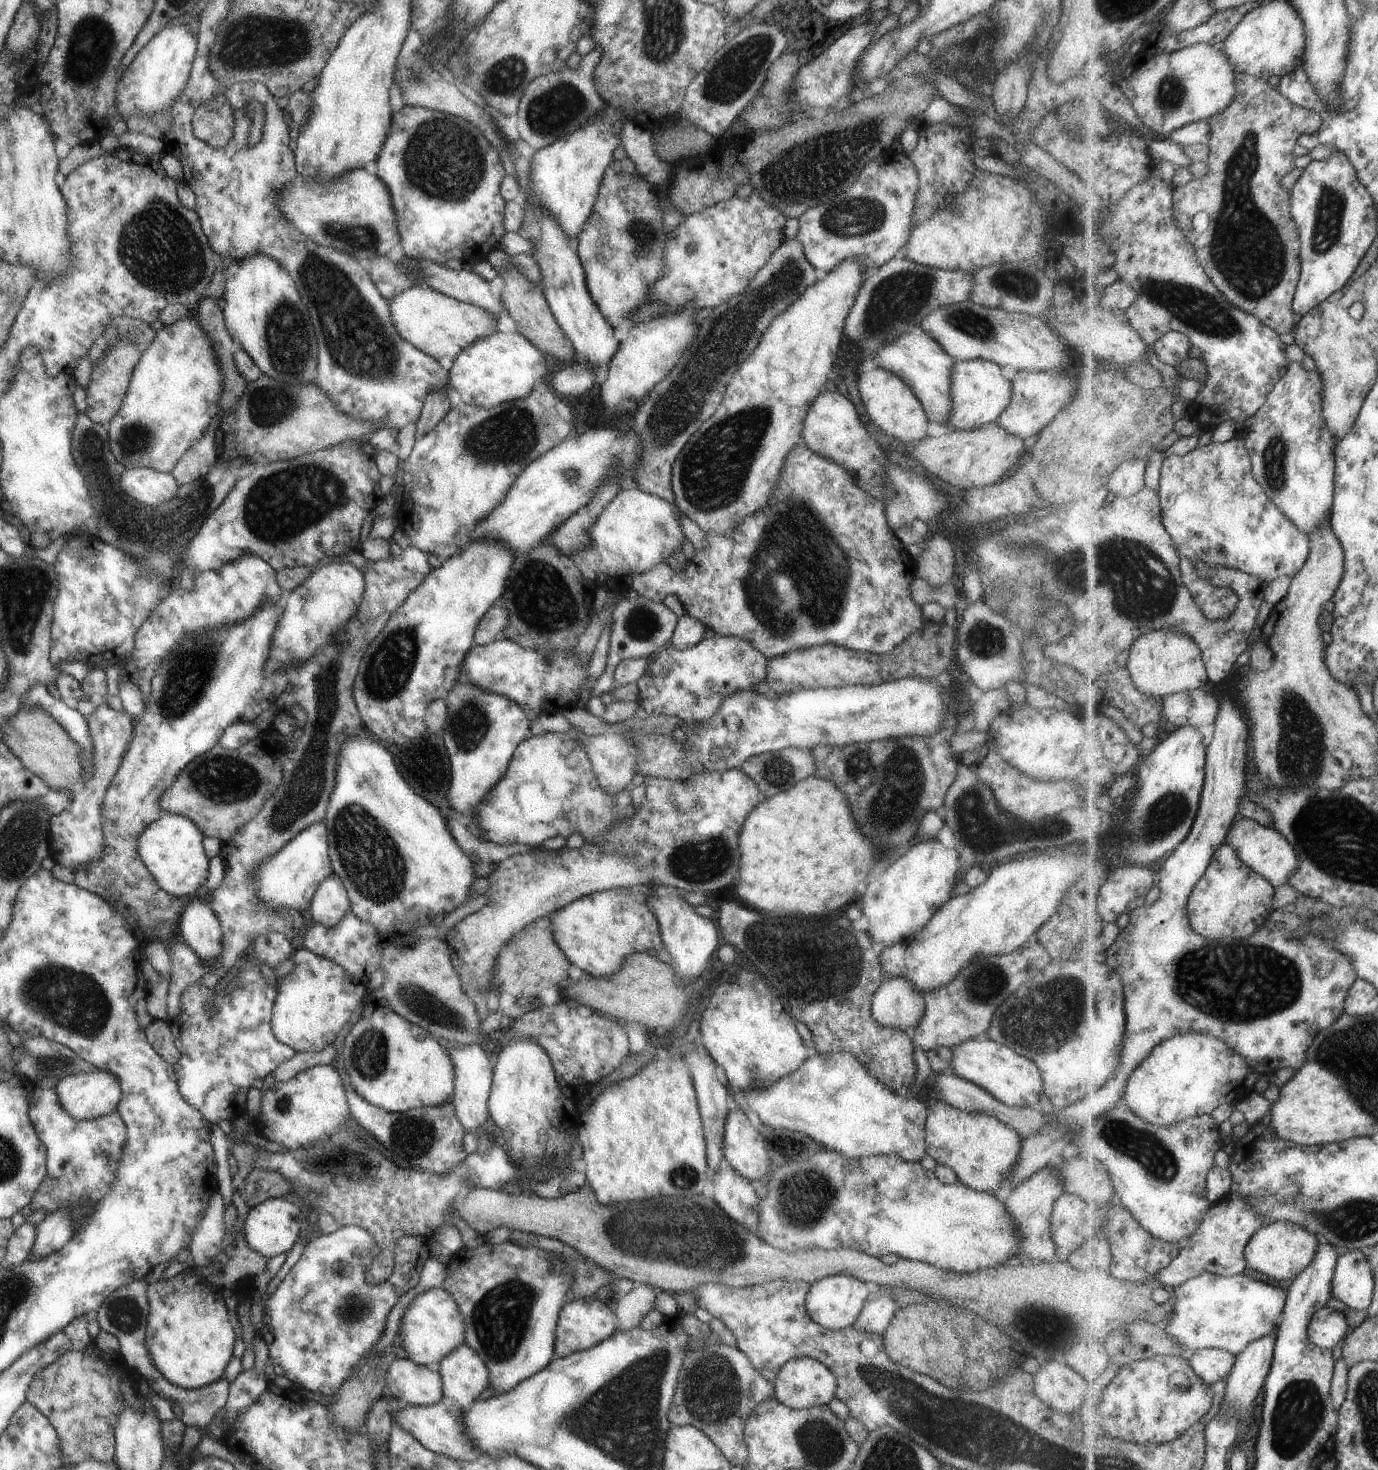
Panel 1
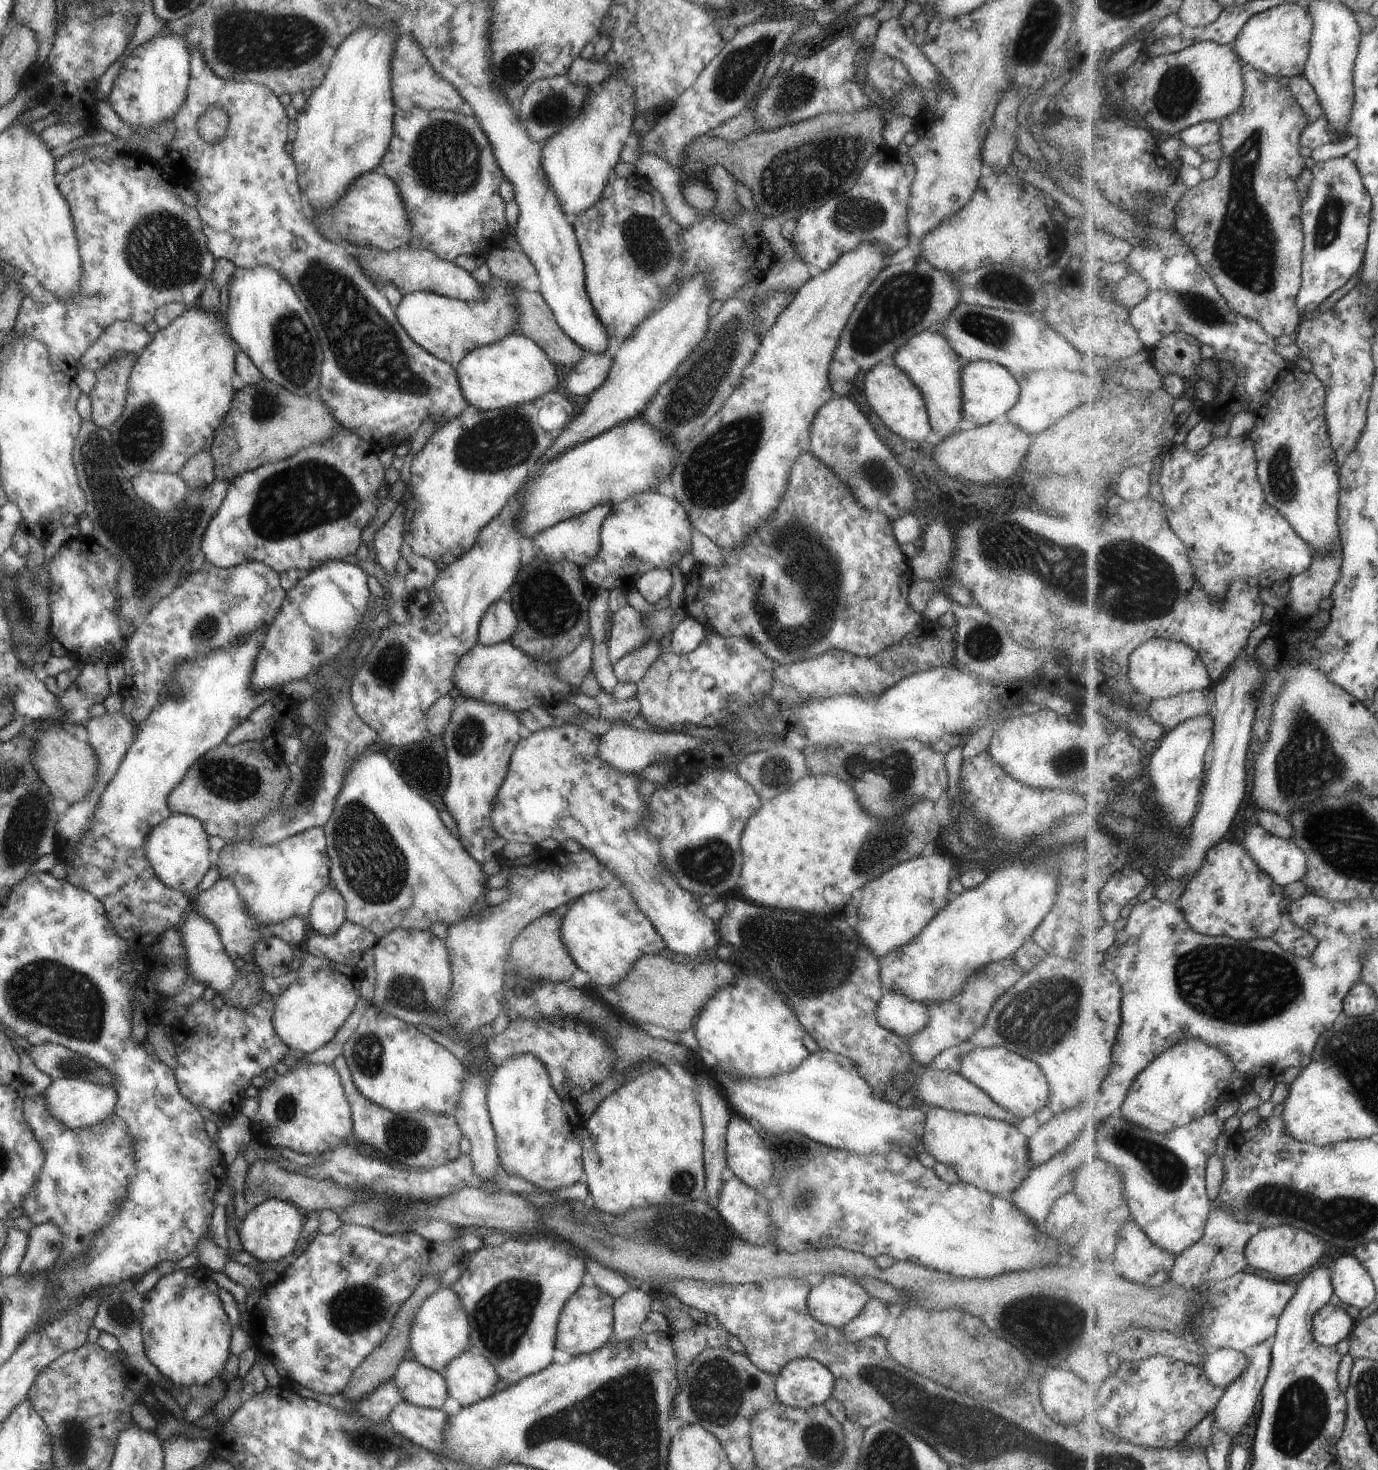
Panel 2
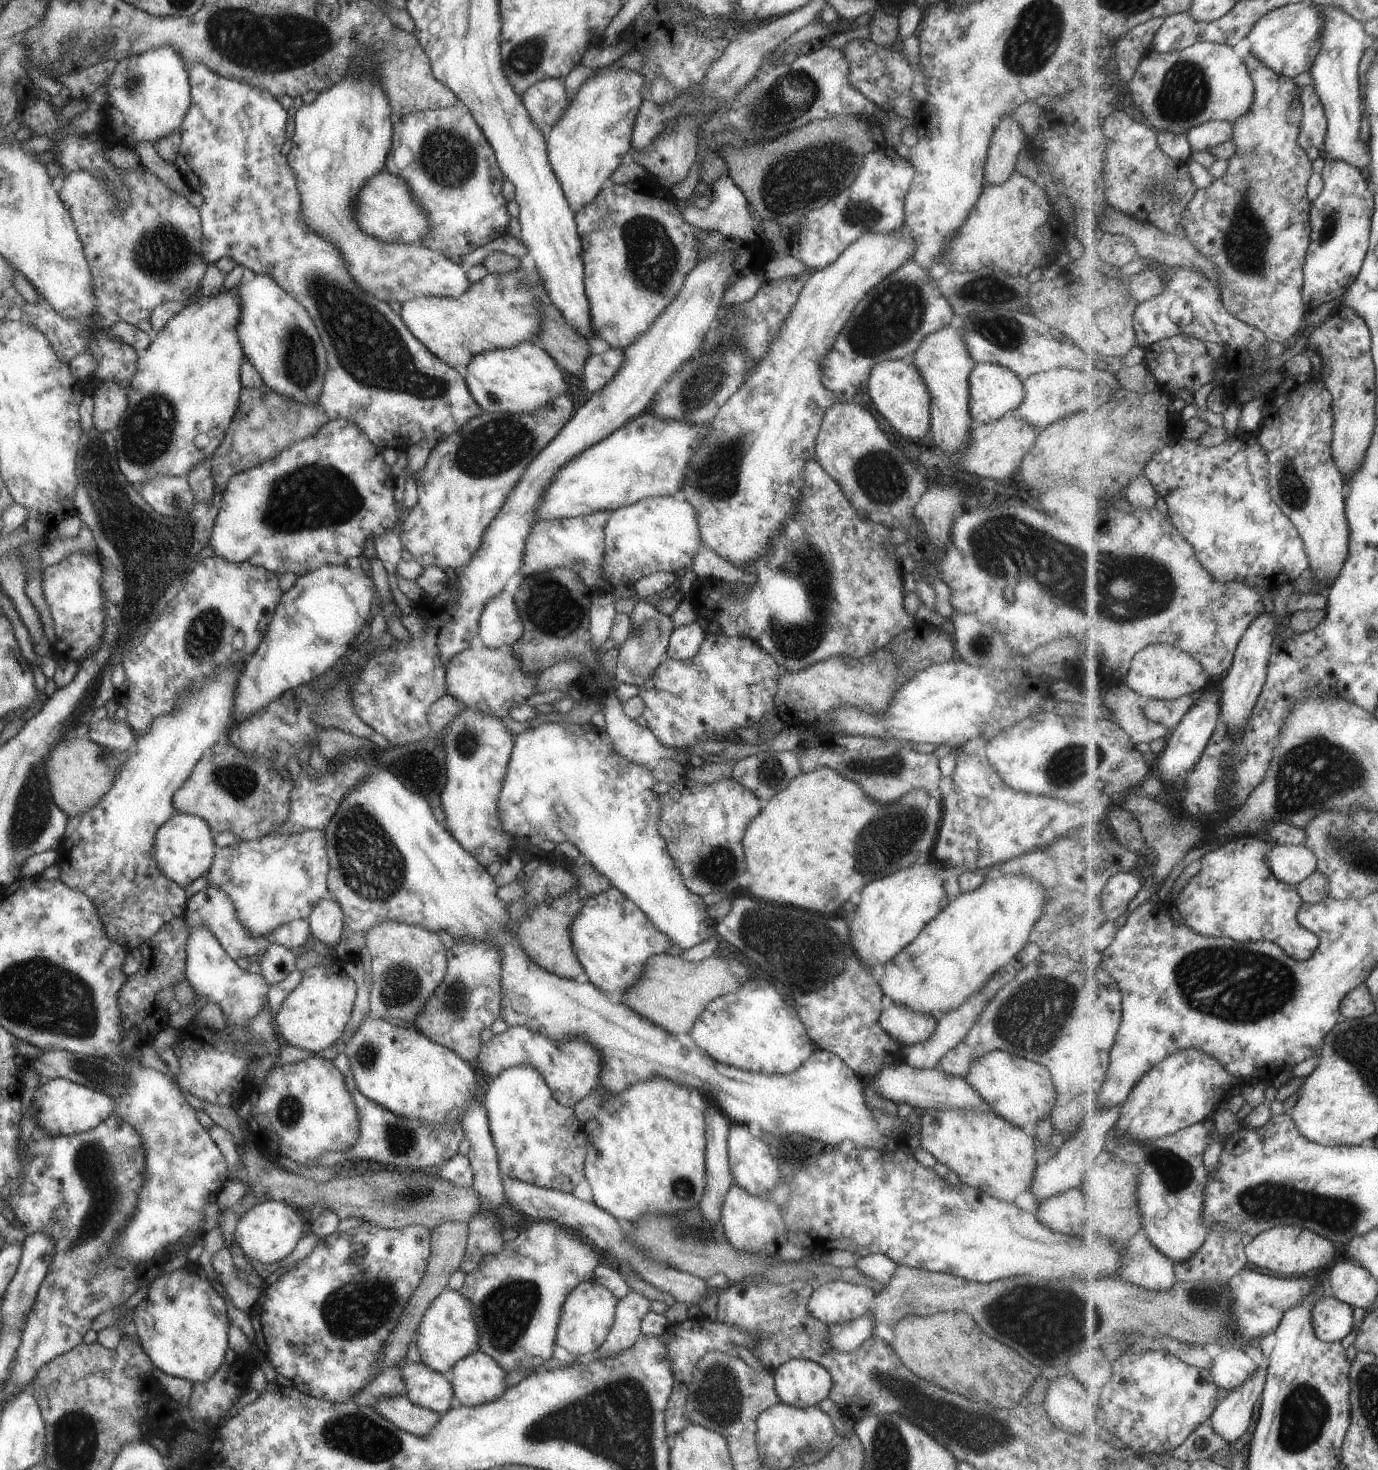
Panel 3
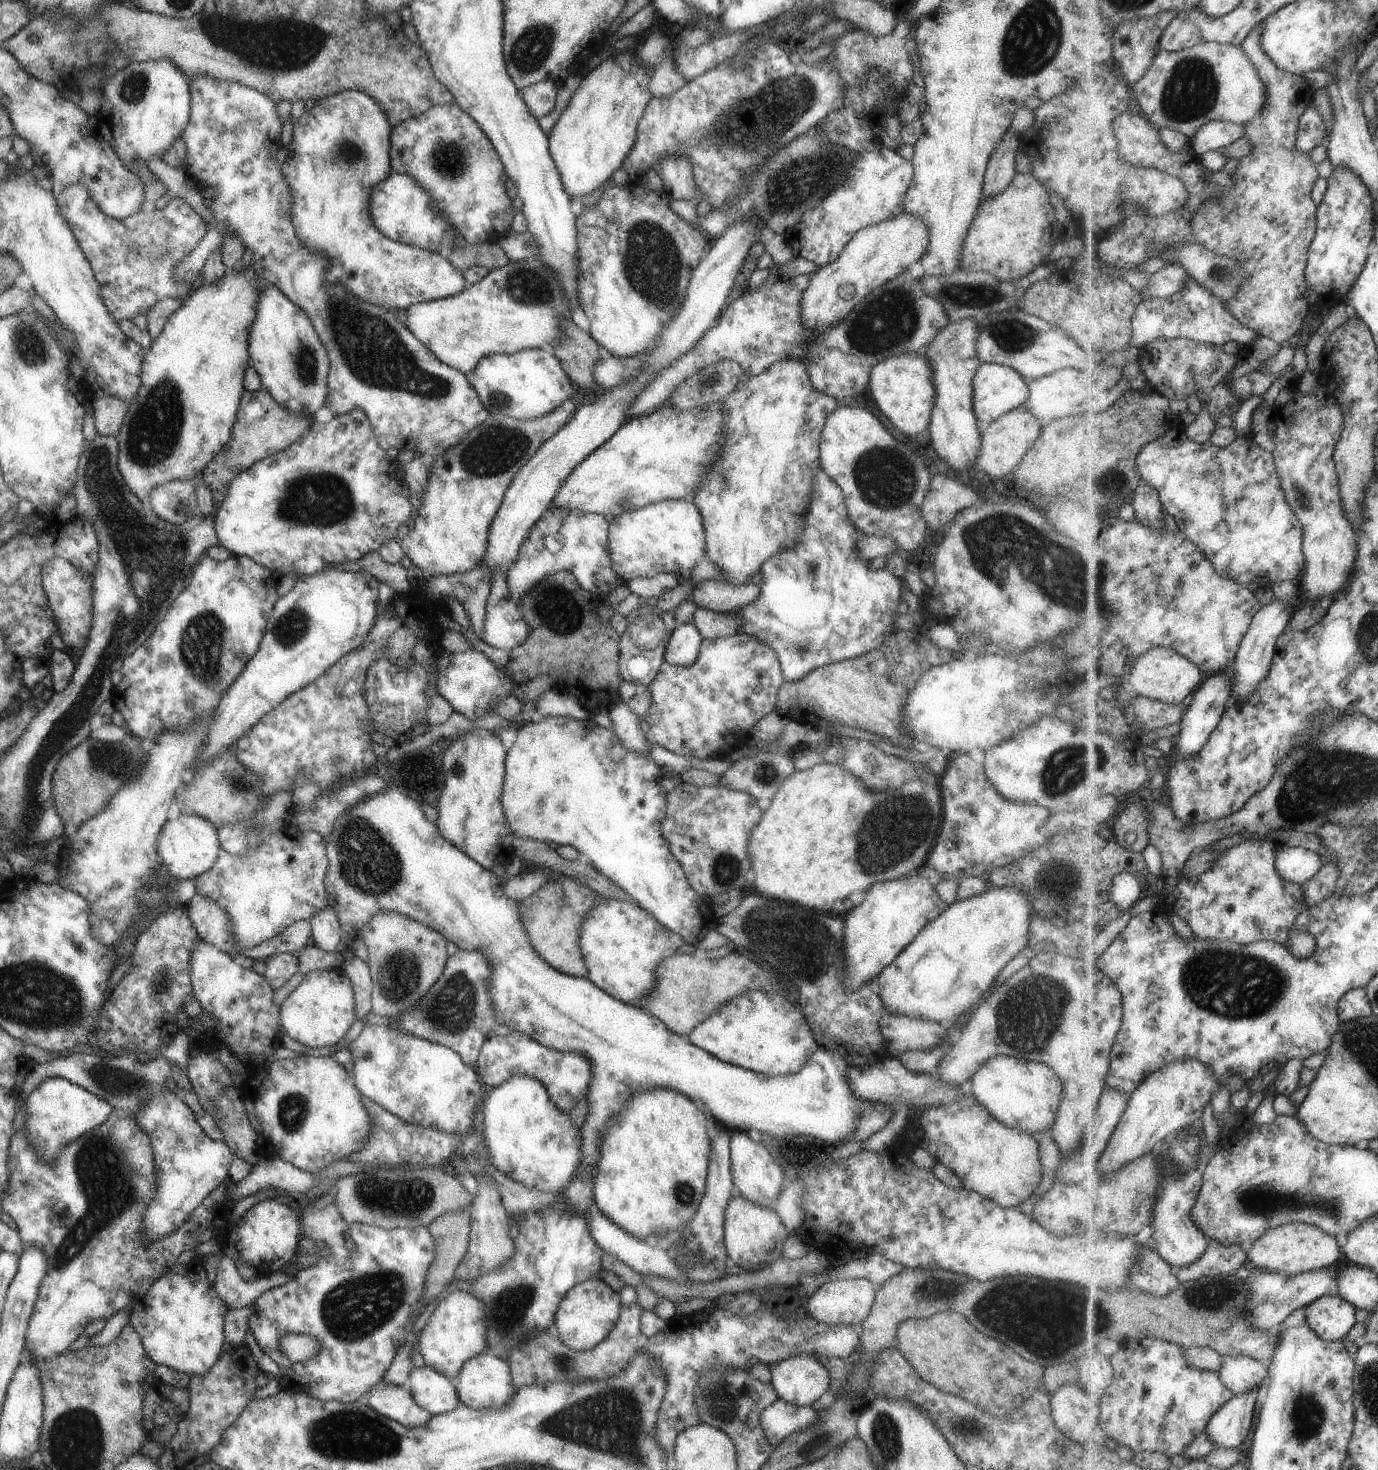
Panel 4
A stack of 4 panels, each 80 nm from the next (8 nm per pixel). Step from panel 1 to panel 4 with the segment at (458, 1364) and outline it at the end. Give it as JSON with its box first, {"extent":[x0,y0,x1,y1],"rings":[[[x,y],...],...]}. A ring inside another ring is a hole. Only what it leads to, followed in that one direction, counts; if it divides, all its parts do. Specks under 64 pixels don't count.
{"extent":[453,1352,516,1409],"rings":[[[487,1352],[471,1357],[459,1369],[453,1380],[458,1402],[472,1409],[498,1409],[505,1407],[515,1394],[516,1386],[511,1382],[510,1368],[505,1359]]]}

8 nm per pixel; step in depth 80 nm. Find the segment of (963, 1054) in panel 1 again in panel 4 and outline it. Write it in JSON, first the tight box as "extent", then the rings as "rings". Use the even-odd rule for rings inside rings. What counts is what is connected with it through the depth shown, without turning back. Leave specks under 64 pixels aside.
{"extent":[966,1054,1062,1136],"rings":[[[999,1054],[992,1056],[979,1066],[967,1081],[966,1088],[968,1089],[968,1093],[995,1120],[998,1120],[1009,1128],[1026,1132],[1032,1136],[1036,1136],[1041,1131],[1049,1132],[1062,1094],[1062,1082],[1046,1064],[1019,1059],[1017,1056],[1010,1057]]]}

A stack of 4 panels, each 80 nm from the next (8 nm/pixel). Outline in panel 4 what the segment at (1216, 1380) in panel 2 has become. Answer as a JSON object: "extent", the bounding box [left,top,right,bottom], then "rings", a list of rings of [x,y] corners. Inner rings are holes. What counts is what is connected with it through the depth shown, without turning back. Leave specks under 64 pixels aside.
{"extent":[1219,1355,1269,1395],"rings":[[[1237,1355],[1224,1357],[1219,1374],[1235,1395],[1244,1395],[1256,1387],[1265,1388],[1269,1369],[1269,1366],[1265,1366],[1253,1357]]]}

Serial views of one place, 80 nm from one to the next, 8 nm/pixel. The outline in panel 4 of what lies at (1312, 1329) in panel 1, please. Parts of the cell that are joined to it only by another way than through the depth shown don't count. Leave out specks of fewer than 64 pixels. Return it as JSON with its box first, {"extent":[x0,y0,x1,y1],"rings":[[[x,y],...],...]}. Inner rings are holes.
{"extent":[1306,1295,1357,1341],"rings":[[[1325,1295],[1306,1309],[1306,1319],[1324,1341],[1345,1340],[1357,1324],[1357,1307],[1341,1295]]]}

